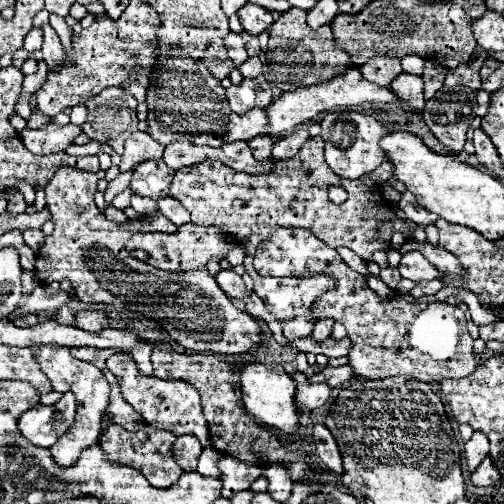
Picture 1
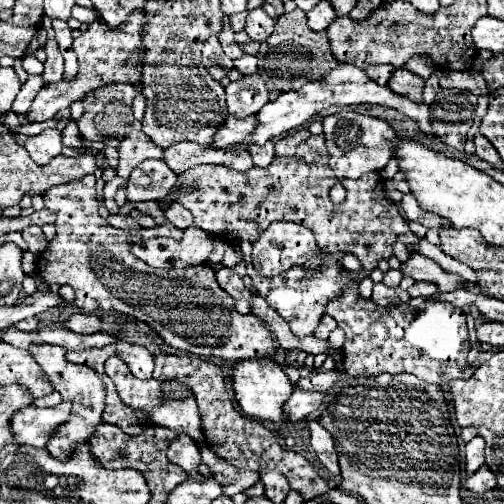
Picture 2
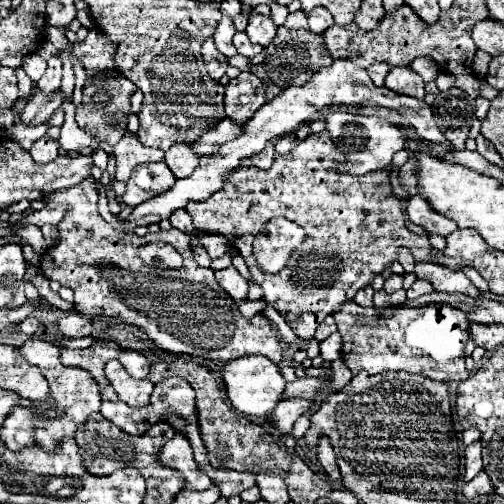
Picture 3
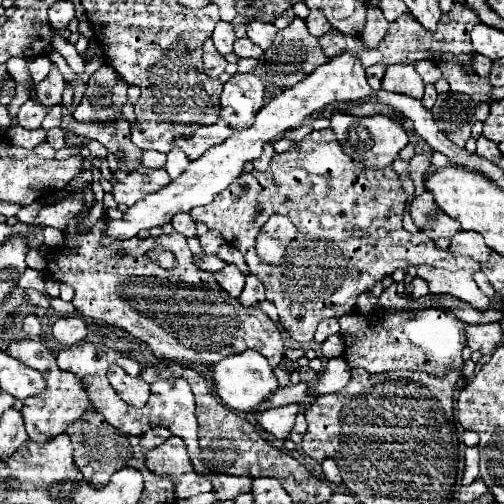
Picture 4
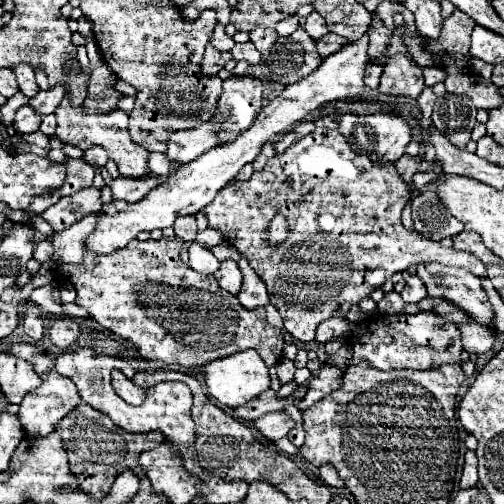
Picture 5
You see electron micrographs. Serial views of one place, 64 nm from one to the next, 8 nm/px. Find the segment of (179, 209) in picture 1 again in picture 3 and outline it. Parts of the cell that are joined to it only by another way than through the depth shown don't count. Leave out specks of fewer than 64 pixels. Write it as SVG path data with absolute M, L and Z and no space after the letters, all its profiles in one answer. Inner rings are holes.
M176 210L176 212L170 216L170 224L172 224L174 228L178 228L180 232L184 232L184 234L192 234L192 232L194 232L192 218L188 216L186 210Z

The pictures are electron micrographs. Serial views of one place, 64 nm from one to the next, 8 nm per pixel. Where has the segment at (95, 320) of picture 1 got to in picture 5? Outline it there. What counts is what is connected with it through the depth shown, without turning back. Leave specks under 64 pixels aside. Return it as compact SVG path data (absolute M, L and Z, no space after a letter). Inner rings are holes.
M58 318L50 328L50 342L56 348L66 350L72 344L76 344L78 332L80 332L80 326L74 322L74 318Z

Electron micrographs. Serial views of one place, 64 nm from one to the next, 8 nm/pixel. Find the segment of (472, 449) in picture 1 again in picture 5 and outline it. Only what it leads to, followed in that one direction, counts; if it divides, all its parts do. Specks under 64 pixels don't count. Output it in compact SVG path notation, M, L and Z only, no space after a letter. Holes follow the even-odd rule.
M466 452L466 464L464 464L464 472L462 472L462 478L460 478L460 488L466 490L466 488L472 488L478 484L478 472L476 472L476 466L478 466L478 460L476 460L476 454L474 452Z

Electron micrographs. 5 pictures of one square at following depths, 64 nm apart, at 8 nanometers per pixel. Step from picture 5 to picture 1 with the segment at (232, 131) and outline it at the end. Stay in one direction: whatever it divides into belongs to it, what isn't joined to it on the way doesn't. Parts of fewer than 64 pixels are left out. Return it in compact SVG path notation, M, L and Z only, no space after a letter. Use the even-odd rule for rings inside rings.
M264 76L244 78L240 84L226 88L226 98L230 110L242 116L252 108L266 108L272 102L272 88L264 80Z

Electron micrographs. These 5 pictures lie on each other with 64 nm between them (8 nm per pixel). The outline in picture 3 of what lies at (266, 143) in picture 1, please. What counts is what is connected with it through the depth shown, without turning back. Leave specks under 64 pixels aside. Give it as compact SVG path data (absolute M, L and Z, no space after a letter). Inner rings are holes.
M268 142L266 148L258 156L252 158L252 166L260 168L260 170L268 170L272 166L272 160L274 160L274 144Z

